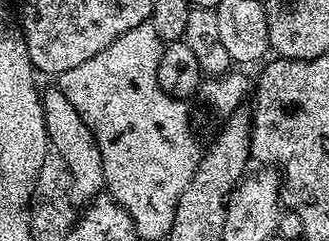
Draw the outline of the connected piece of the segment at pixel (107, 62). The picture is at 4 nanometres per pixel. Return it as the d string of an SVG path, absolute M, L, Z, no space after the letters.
M148 21L137 25L137 29L129 29L129 33L125 33L121 37L117 37L117 41L113 41L113 45L109 45L105 49L101 49L101 53L97 53L97 57L89 57L89 61L77 65L73 69L69 69L69 73L63 75L63 89L70 95L71 101L75 103L75 107L83 112L83 118L94 127L92 131L94 135L98 135L99 143L102 143L104 162L106 163L107 176L106 180L111 186L111 190L115 192L119 200L124 203L179 203L182 195L186 191L194 177L194 171L198 167L199 158L201 156L201 145L195 140L195 135L191 132L191 119L187 116L186 102L180 101L178 98L167 94L158 85L158 65L161 61L165 44L157 37L157 29L153 29L153 25Z

